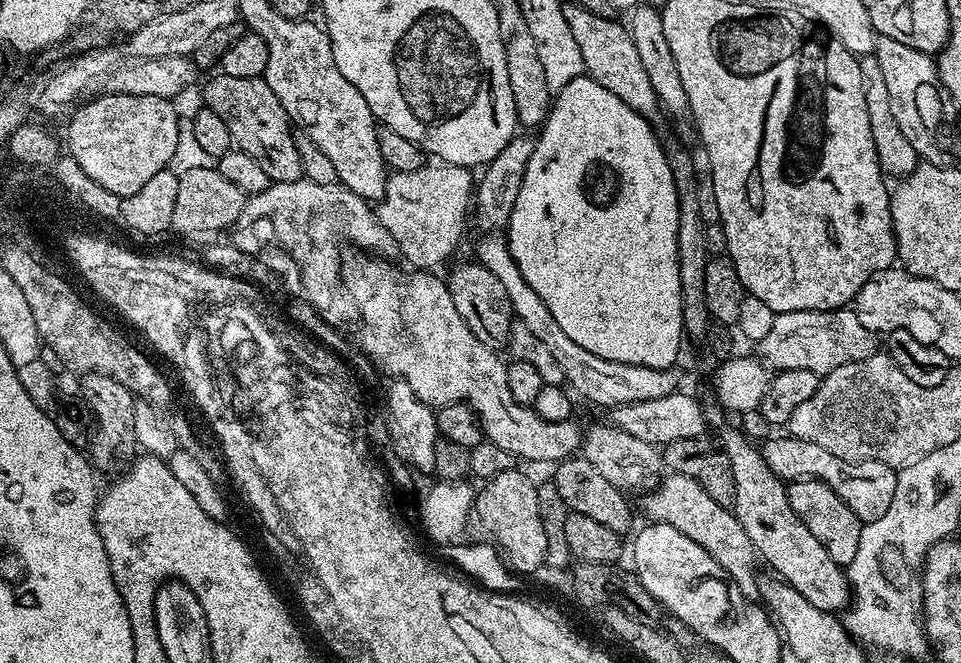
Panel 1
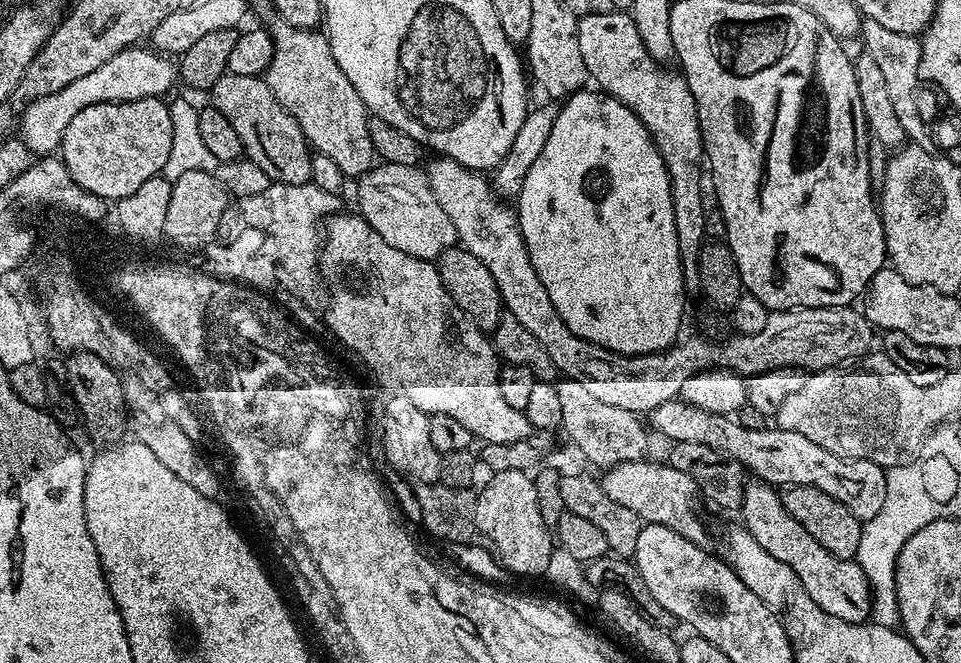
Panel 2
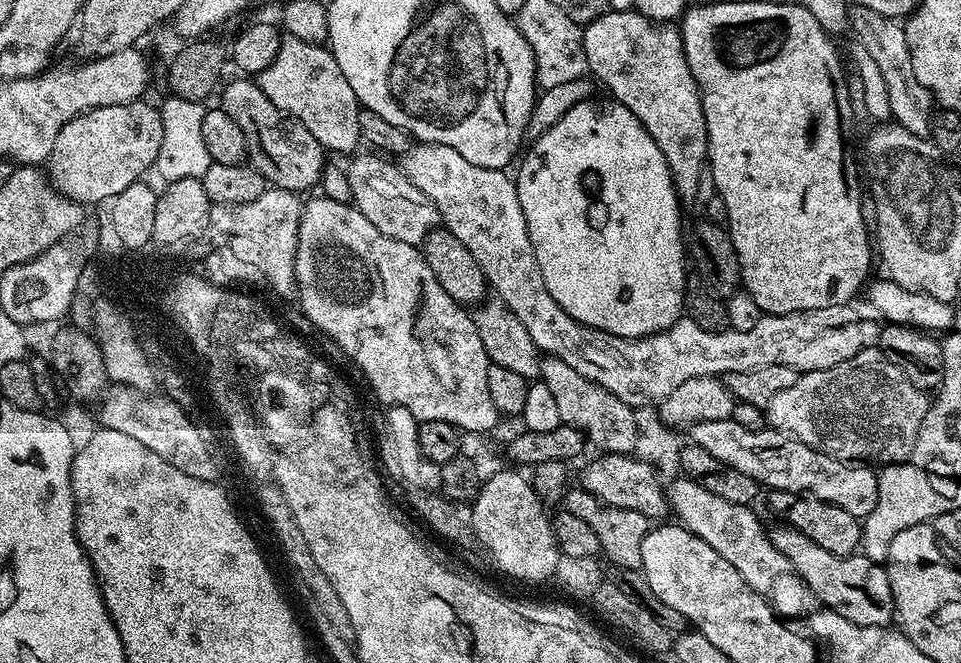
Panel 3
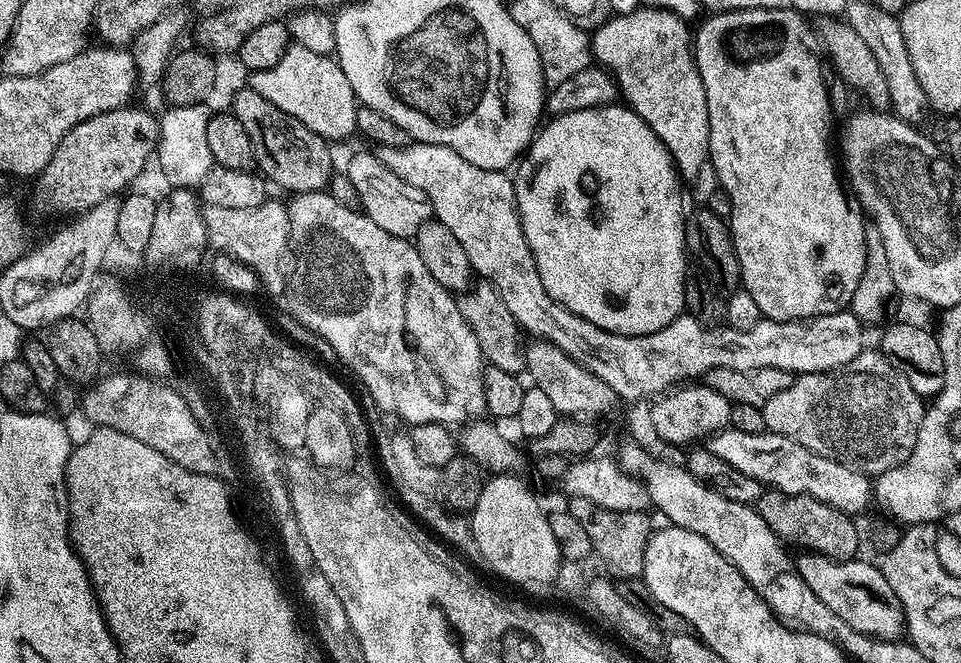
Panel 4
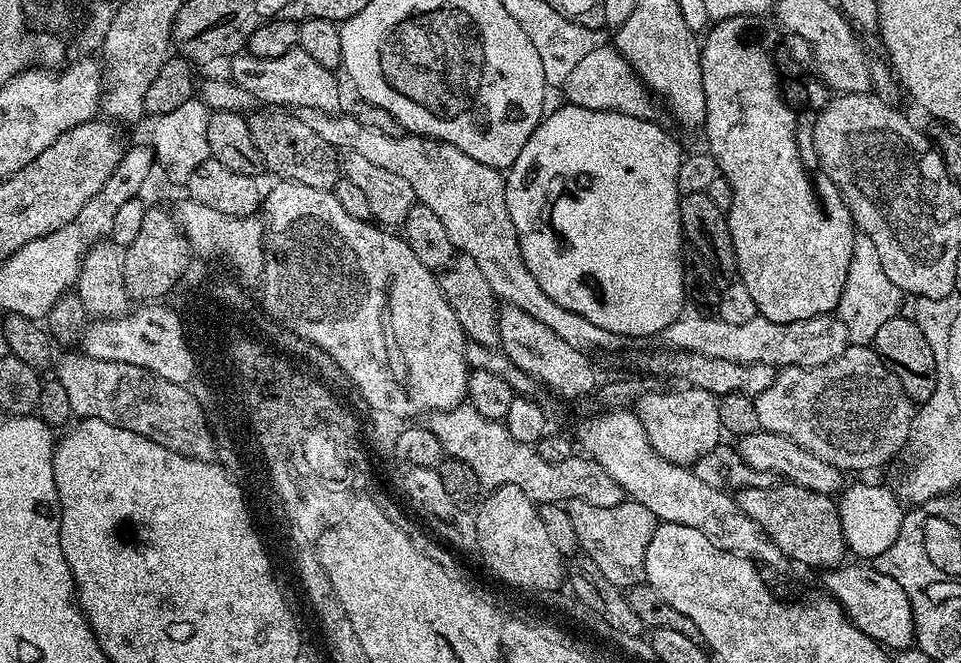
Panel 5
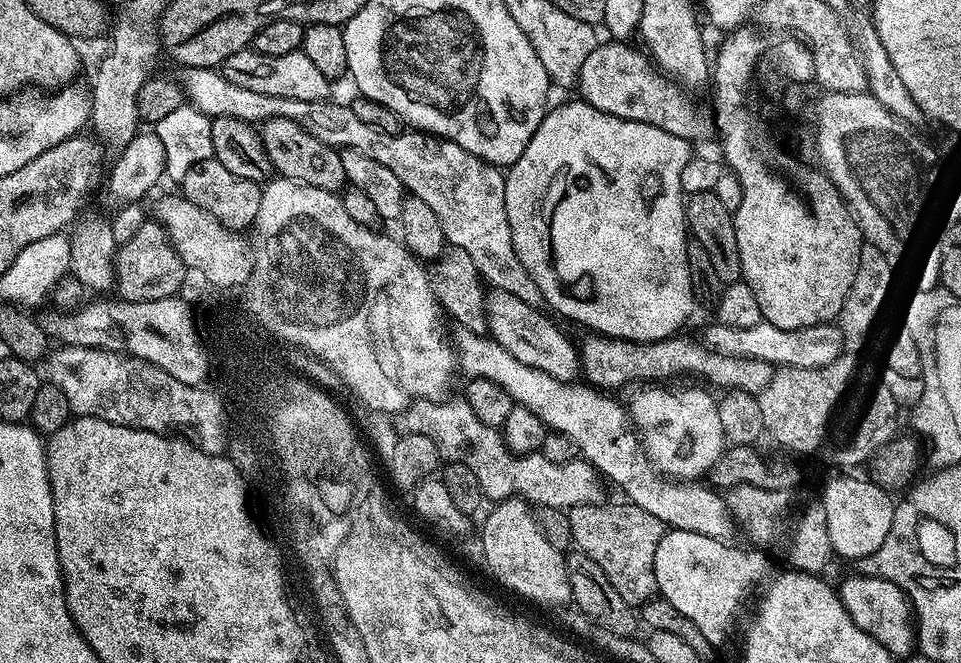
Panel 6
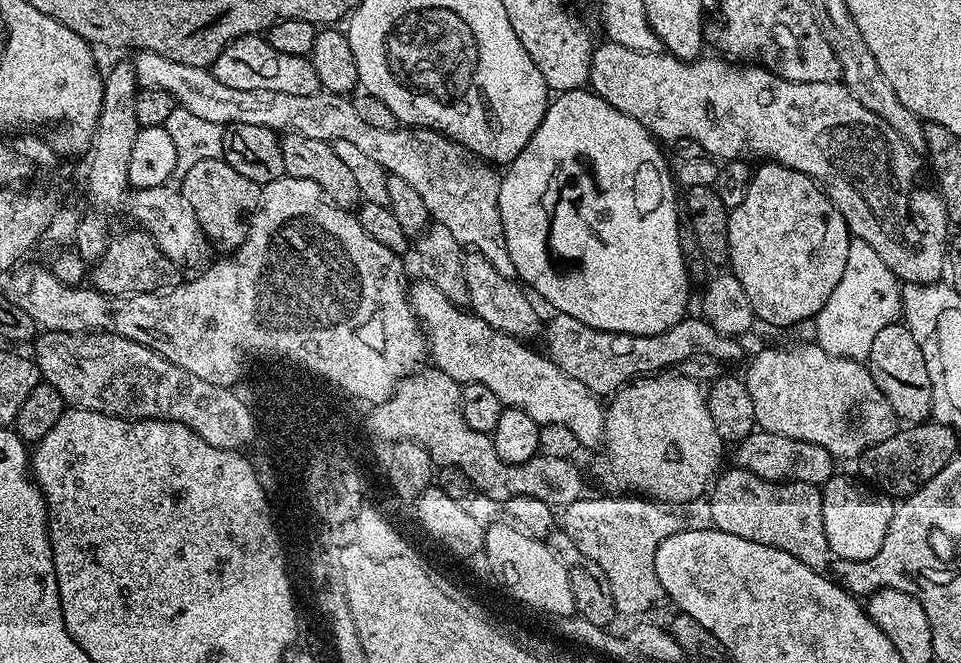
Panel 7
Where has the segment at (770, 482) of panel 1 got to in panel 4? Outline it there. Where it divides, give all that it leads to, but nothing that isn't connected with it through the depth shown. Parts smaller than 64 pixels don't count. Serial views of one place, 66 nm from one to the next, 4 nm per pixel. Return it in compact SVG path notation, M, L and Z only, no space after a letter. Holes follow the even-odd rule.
M800 554L800 557L795 557L794 571L831 612L846 622L846 626L874 640L899 641L906 632L900 599L894 594L890 582L886 582L880 573L879 567L860 559L831 560L815 554Z

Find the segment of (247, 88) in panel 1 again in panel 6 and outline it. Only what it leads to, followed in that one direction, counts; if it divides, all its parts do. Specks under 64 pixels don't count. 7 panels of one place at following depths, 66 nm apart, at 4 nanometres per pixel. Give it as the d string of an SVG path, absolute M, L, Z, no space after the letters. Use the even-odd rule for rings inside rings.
M270 118L259 129L264 149L270 154L273 169L285 180L297 180L300 184L318 186L327 192L339 193L346 184L346 170L342 170L342 158L332 145L314 138L304 128L299 128L290 118Z

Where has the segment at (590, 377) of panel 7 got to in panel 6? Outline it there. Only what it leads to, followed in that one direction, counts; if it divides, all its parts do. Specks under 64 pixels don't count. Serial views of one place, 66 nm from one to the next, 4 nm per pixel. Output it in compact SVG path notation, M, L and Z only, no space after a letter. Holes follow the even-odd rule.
M588 334L578 344L578 357L583 379L601 389L620 388L631 380L640 382L668 382L671 376L680 376L683 372L697 372L704 380L717 384L720 390L737 388L758 394L768 382L770 366L761 360L738 356L727 356L709 348L703 339L677 334L654 342L637 340L618 340L610 336Z

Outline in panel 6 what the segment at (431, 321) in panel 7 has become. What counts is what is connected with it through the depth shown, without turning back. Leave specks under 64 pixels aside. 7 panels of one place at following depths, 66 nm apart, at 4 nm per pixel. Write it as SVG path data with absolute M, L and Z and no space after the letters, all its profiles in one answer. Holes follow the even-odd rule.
M465 330L459 334L454 340L459 371L461 368L468 378L477 376L498 382L513 402L537 415L545 429L566 434L574 442L577 453L594 465L601 477L612 479L628 495L627 503L646 510L646 514L654 514L654 518L677 532L697 532L715 540L731 537L734 521L728 514L725 497L711 487L703 488L703 483L677 482L653 471L625 405L623 408L608 397L611 395L587 382L559 380L534 366L526 366L526 362L518 362L510 350L487 334Z

